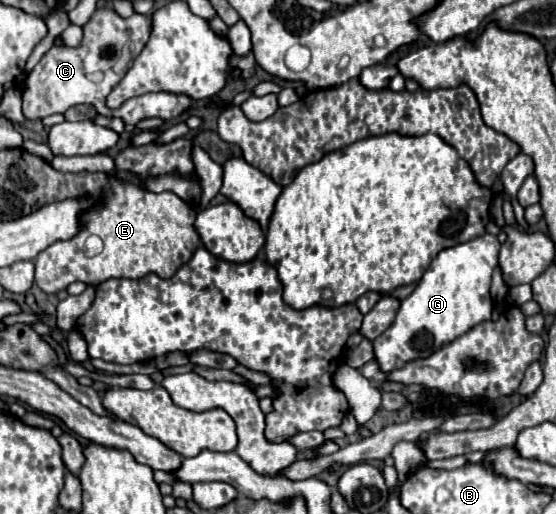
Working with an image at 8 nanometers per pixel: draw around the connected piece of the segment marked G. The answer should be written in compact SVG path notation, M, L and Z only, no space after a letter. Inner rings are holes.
M483 234L465 244L445 248L433 258L431 270L423 274L415 290L401 302L393 324L373 340L381 368L397 368L405 360L425 358L443 342L451 342L491 318L493 302L489 298L489 284L497 266L499 248L497 236Z

